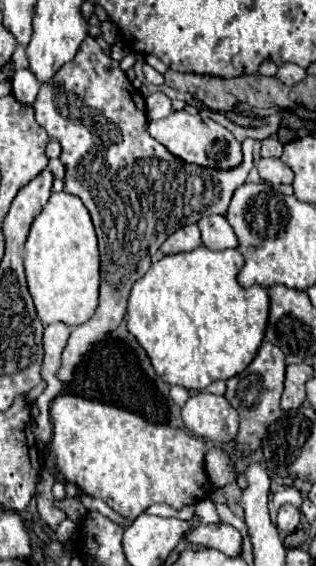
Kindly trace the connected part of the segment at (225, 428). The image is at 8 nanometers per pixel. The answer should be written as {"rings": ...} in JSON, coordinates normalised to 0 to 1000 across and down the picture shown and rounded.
{"rings":[[[627,693],[576,717],[589,756],[652,777],[741,781],[753,770],[759,735],[709,700]]]}

